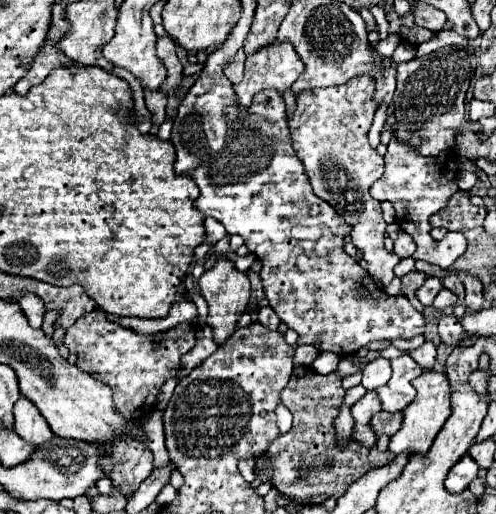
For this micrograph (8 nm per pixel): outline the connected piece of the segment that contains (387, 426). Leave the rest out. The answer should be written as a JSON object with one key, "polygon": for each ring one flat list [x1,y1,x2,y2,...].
{"polygon":[[381,411,381,413,377,413,377,415,373,417,371,425,373,425,377,437,383,435,383,433,395,435,395,431,401,427,401,421,403,421,401,413,385,413,385,411]]}

